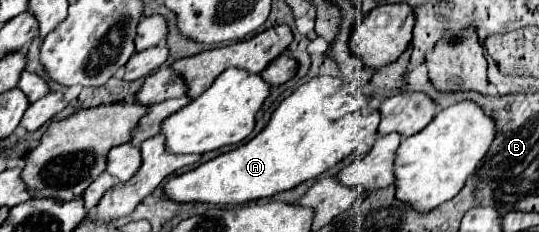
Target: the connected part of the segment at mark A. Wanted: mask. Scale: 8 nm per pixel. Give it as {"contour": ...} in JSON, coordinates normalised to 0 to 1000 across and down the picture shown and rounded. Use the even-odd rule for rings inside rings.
{"contour":[[[668,306],[653,332],[583,332],[553,375],[508,478],[501,530],[456,625],[430,642],[371,720],[319,763],[304,832],[323,875],[445,884],[508,849],[523,823],[597,754],[657,651],[679,659],[683,591],[698,582],[705,487],[683,461],[683,418],[668,409]]]}

